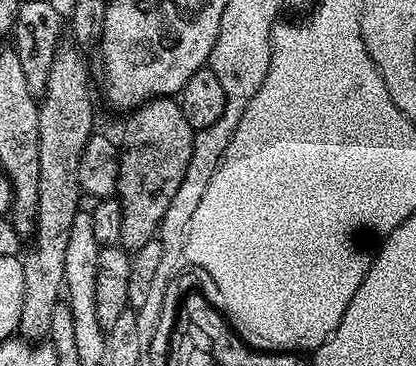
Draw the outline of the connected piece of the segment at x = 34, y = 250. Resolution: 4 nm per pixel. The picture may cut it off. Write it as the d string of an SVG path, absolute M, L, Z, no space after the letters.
M62 43L54 56L48 75L46 92L38 106L40 115L40 183L38 210L30 250L21 258L24 269L24 303L17 332L31 343L49 338L52 315L64 293L64 255L68 248L68 231L72 219L80 212L78 197L83 196L78 185L78 168L84 143L95 132L94 101L90 98L90 73L82 62L79 46Z

